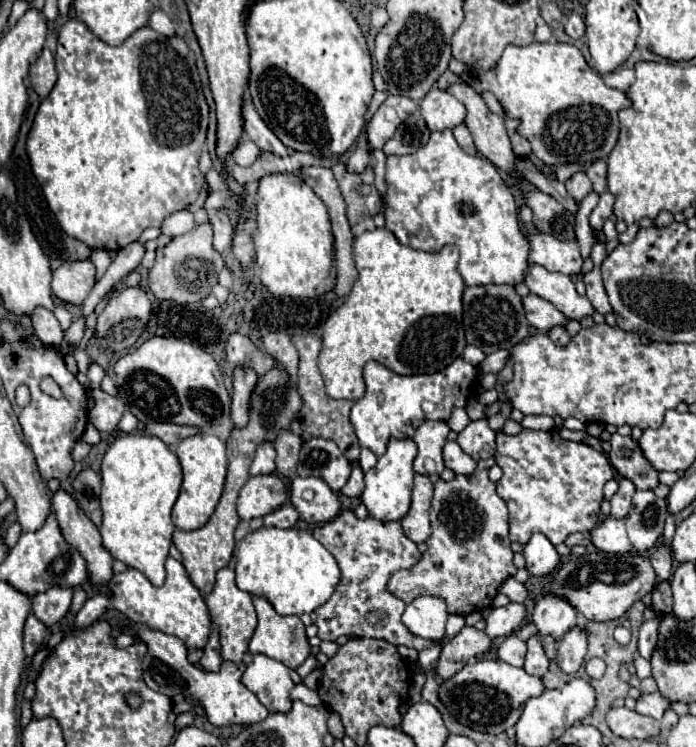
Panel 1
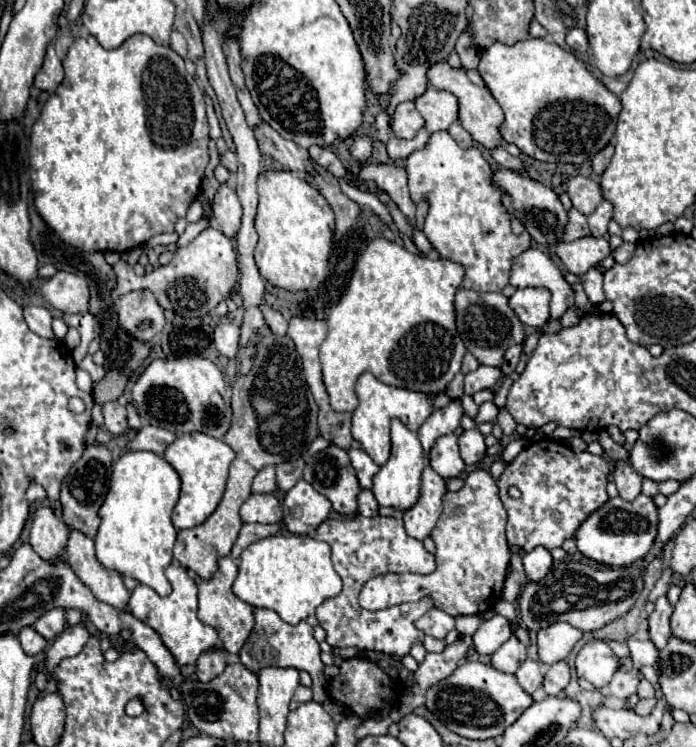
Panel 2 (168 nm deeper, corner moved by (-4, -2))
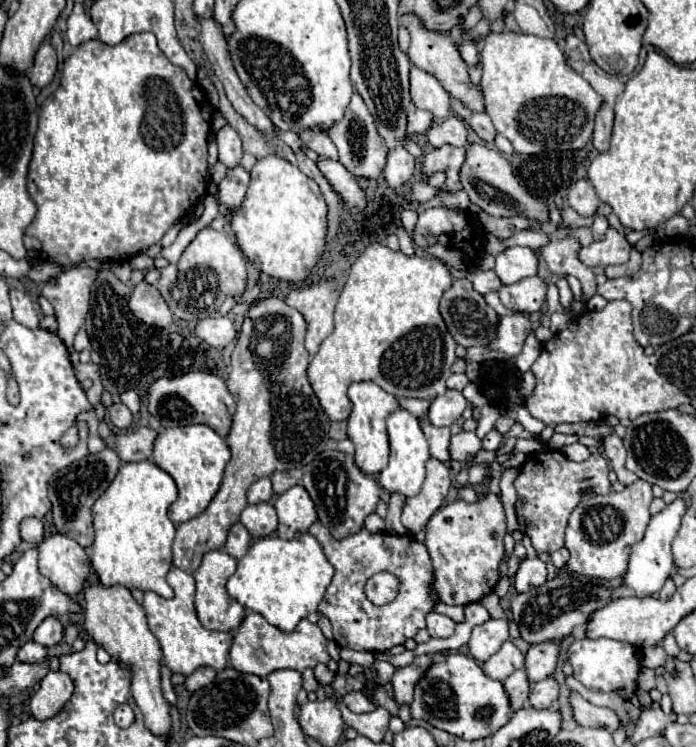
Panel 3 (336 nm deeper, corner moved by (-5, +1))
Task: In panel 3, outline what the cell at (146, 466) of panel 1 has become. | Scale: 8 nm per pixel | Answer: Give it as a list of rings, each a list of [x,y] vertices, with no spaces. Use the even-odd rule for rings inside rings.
[[[153,462],[121,464],[115,480],[93,506],[95,540],[89,560],[99,584],[105,588],[125,586],[127,590],[153,590],[163,598],[173,596],[165,576],[171,568],[171,544],[175,538],[175,526],[169,520],[167,510],[175,500],[177,486],[173,478]]]

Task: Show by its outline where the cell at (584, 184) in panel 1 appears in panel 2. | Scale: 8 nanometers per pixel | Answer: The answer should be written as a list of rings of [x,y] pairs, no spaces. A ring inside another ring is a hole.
[[[582,175],[568,181],[568,195],[572,199],[572,205],[584,215],[590,215],[604,199],[600,185],[592,177]]]

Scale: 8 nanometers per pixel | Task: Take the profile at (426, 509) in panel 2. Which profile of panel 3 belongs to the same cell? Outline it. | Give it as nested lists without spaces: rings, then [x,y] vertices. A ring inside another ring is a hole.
[[[431,458],[427,462],[427,476],[423,482],[423,488],[417,496],[409,496],[403,508],[403,524],[413,534],[423,530],[429,522],[429,518],[439,510],[443,500],[447,498],[451,486],[451,474],[447,464],[439,462],[437,458]]]

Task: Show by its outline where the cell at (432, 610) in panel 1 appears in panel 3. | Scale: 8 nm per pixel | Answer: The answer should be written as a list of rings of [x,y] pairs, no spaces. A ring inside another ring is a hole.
[[[429,612],[427,614],[427,630],[433,638],[449,638],[455,632],[455,622],[449,616]]]

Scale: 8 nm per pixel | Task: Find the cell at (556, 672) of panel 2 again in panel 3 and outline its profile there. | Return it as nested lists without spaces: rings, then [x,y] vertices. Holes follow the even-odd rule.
[[[549,676],[537,684],[531,686],[531,694],[529,694],[529,702],[533,708],[537,710],[545,710],[545,708],[551,708],[555,702],[557,702],[557,696],[559,696],[559,686],[557,682]]]

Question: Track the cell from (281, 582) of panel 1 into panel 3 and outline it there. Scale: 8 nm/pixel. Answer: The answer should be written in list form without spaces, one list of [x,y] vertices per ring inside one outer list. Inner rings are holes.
[[[309,532],[293,540],[267,536],[255,540],[247,554],[237,562],[235,574],[227,580],[227,592],[247,610],[261,614],[269,624],[283,632],[293,632],[299,620],[317,612],[333,572],[319,542]]]

